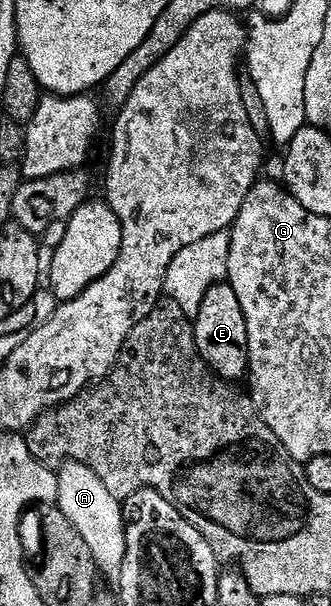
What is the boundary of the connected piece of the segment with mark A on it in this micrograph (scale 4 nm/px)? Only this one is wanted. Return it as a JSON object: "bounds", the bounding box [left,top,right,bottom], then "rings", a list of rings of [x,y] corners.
{"bounds":[57,461,127,581],"rings":[[[79,461],[67,462],[58,472],[57,506],[88,544],[98,572],[117,581],[124,567],[127,551],[126,514],[122,502],[106,490],[96,472]]]}

